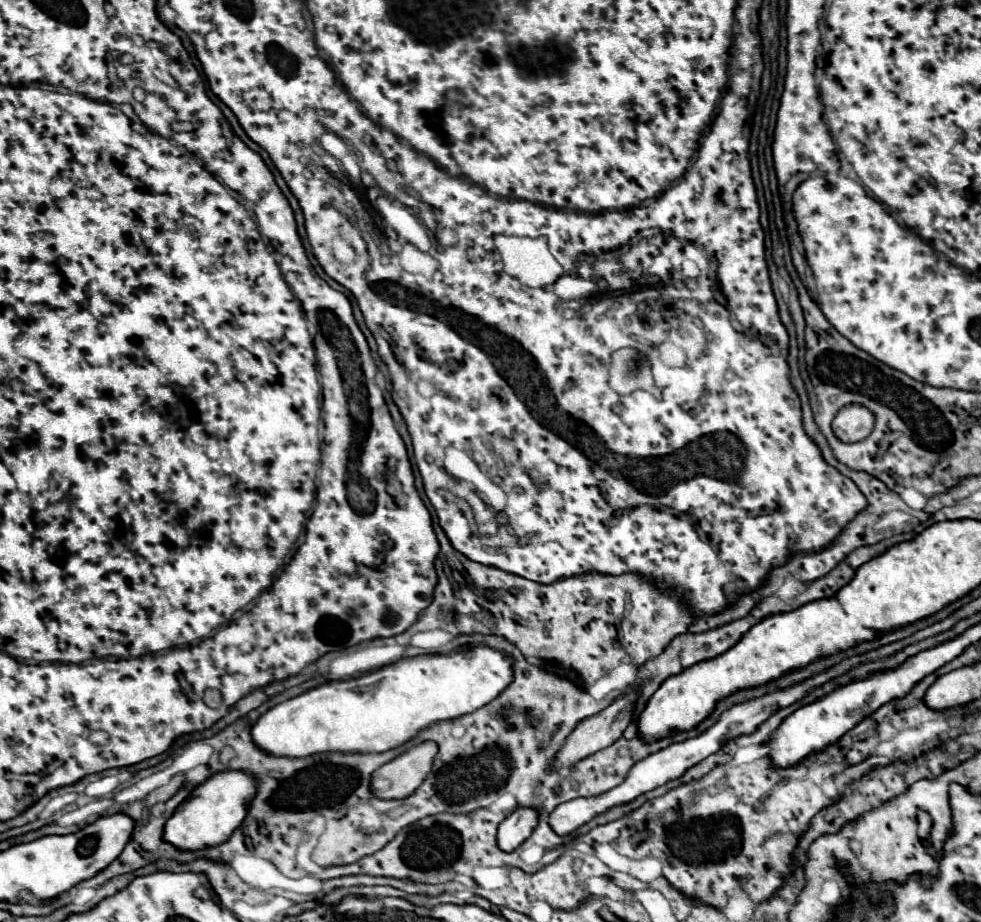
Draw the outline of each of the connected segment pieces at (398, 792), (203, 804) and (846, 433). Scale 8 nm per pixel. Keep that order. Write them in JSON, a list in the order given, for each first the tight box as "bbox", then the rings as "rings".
[{"bbox":[372,741,438,799],"rings":[[[424,741],[404,751],[372,775],[372,791],[380,799],[404,799],[416,791],[432,769],[438,753],[434,741]]]},{"bbox":[164,771,256,849],"rings":[[[244,771],[214,773],[208,781],[200,783],[190,797],[174,811],[164,829],[164,839],[178,849],[204,849],[208,845],[224,843],[234,829],[240,827],[248,813],[248,805],[256,795],[256,777]]]},{"bbox":[832,405,874,443],"rings":[[[846,405],[832,421],[832,429],[844,443],[856,443],[868,437],[874,429],[874,417],[864,405]]]}]

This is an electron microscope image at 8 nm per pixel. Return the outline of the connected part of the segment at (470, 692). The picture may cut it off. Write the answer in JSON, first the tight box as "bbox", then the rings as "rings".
{"bbox":[252,645,512,757],"rings":[[[462,645],[458,651],[448,655],[424,653],[416,657],[404,657],[372,673],[344,681],[328,681],[298,697],[278,703],[256,721],[252,727],[252,739],[260,749],[278,757],[308,757],[326,751],[382,753],[406,743],[436,721],[454,719],[484,707],[494,697],[498,697],[512,683],[512,679],[512,659],[506,653],[486,645]]]}

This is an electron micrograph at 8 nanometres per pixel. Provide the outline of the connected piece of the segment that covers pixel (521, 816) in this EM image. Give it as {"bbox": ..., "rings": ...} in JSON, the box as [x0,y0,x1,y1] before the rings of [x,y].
{"bbox":[498,807,538,851],"rings":[[[518,807],[512,811],[498,827],[498,845],[502,851],[514,851],[522,845],[526,837],[532,835],[532,829],[538,825],[538,809]]]}

